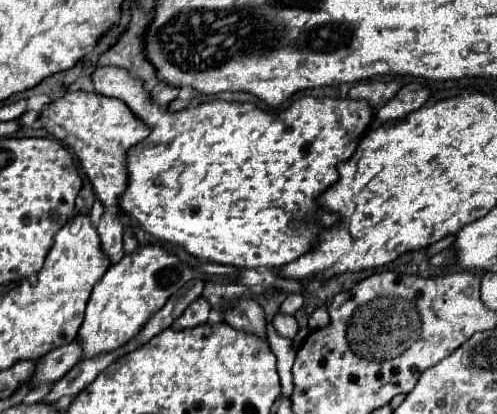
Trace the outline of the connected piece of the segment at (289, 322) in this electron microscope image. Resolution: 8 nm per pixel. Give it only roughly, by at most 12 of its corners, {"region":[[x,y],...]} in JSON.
{"region":[[277,313],[273,319],[281,337],[293,339],[299,329],[293,315]]}

